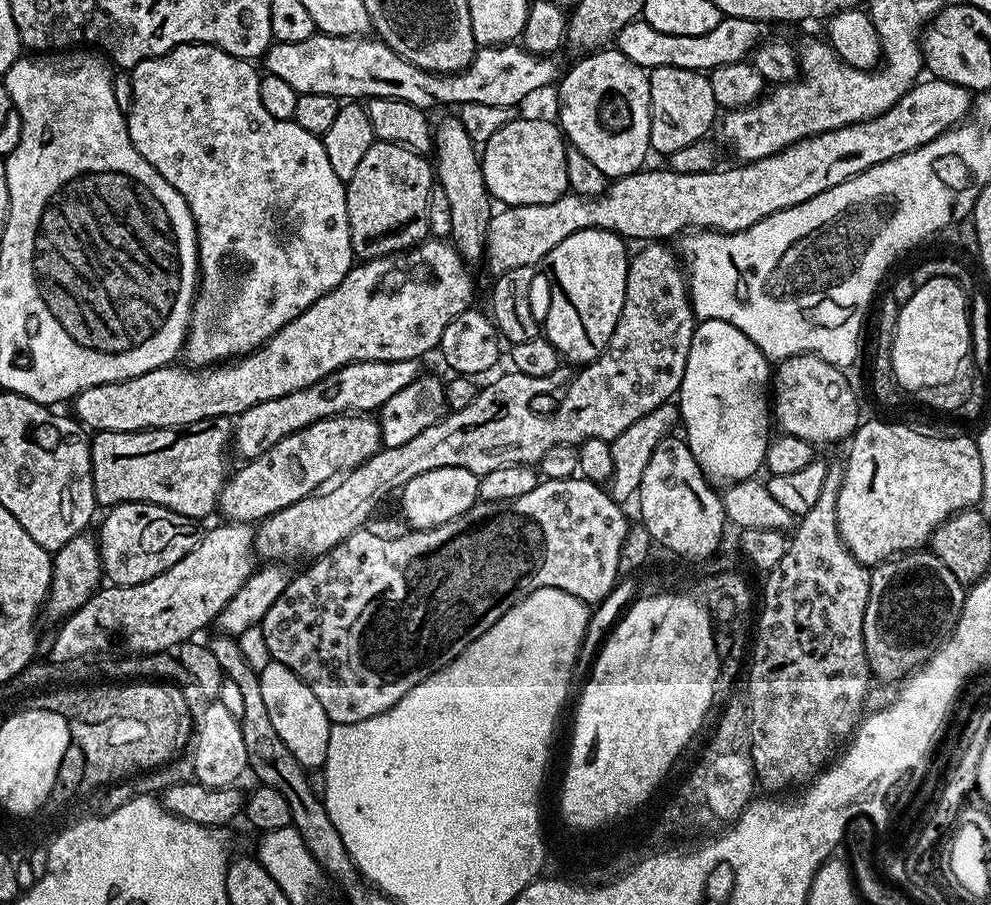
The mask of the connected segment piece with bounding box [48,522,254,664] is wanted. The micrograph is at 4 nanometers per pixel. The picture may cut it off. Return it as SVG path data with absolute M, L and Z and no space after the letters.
M220 522L217 528L212 528L209 532L205 531L194 546L194 550L190 550L186 558L174 562L170 570L163 571L162 574L155 575L144 583L108 584L99 587L80 609L59 625L60 630L50 648L49 661L61 664L85 659L90 653L108 647L112 638L118 633L126 634L132 640L127 649L134 654L169 651L191 641L195 637L192 636L195 632L202 631L207 624L211 625L215 621L226 606L226 602L230 602L230 598L234 598L234 594L238 594L240 587L251 578L254 571L253 537L253 525Z

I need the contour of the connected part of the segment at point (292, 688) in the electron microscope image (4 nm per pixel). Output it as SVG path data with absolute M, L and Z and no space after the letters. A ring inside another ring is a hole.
M270 662L259 672L262 686L262 699L266 701L266 714L270 714L270 722L274 722L274 730L278 730L278 738L290 746L290 754L298 758L298 762L306 770L320 770L328 756L328 730L330 721L326 710L322 710L322 702L314 698L314 690L294 674L286 666Z

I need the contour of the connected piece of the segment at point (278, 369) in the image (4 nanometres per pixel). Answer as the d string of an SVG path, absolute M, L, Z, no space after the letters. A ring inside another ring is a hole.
M429 238L406 252L396 252L393 256L380 256L376 260L357 263L348 271L346 278L342 278L342 282L338 282L338 286L334 286L334 290L330 290L322 298L318 298L318 302L314 302L302 314L298 314L298 318L294 318L286 326L282 326L282 330L278 330L278 334L274 334L262 347L248 353L247 356L239 357L235 362L221 363L219 366L183 366L184 368L165 366L150 370L146 374L138 374L129 380L119 380L102 386L90 386L74 397L74 405L76 404L75 419L85 429L91 430L93 433L142 432L145 428L186 428L194 422L202 422L206 418L214 418L215 416L235 418L258 402L270 402L270 398L282 398L286 394L294 394L298 390L309 388L314 382L326 378L330 373L338 371L342 366L357 364L359 360L414 360L424 358L424 355L431 348L433 351L439 345L442 330L446 330L446 326L450 326L453 318L458 314L469 311L471 304L468 303L472 300L472 276L467 271L471 272L466 267L462 257L456 253L456 249L444 238Z

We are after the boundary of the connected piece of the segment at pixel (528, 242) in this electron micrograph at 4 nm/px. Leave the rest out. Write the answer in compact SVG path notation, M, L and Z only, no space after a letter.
M924 78L915 84L912 89L906 94L902 94L902 98L894 106L890 106L890 110L886 110L882 114L878 114L869 120L863 120L857 124L847 124L838 130L830 130L823 132L817 136L811 136L805 140L800 140L797 144L791 144L789 148L784 148L778 154L770 154L761 160L750 160L741 163L740 168L724 168L721 170L713 170L702 173L676 173L672 172L667 166L661 168L649 167L647 170L639 172L631 172L625 176L615 177L605 188L600 196L578 196L575 194L565 194L559 196L554 202L549 204L517 204L515 206L504 206L493 215L488 230L488 247L486 249L486 264L493 268L493 273L509 272L518 266L536 266L543 261L546 254L550 254L550 250L554 250L554 246L558 246L558 242L563 242L565 238L570 238L570 234L578 234L578 230L590 230L591 228L605 228L608 232L616 232L619 236L623 236L625 241L633 242L632 240L640 240L639 242L664 242L669 238L667 236L679 237L681 234L687 233L689 230L711 230L714 232L741 232L750 226L754 226L754 222L762 222L762 218L766 218L770 214L774 214L778 210L786 210L790 206L798 206L802 202L806 202L810 198L814 198L814 194L822 194L826 190L830 190L834 186L838 186L842 182L846 182L850 178L854 178L858 174L862 174L866 170L870 170L870 166L878 166L882 162L886 162L890 158L898 158L902 154L906 154L910 150L918 150L918 146L926 146L926 142L930 142L934 138L938 138L943 132L949 132L950 129L957 127L967 117L968 113L974 107L974 96L971 91L962 86L958 86L954 82L946 82L945 80L937 80L935 78Z

